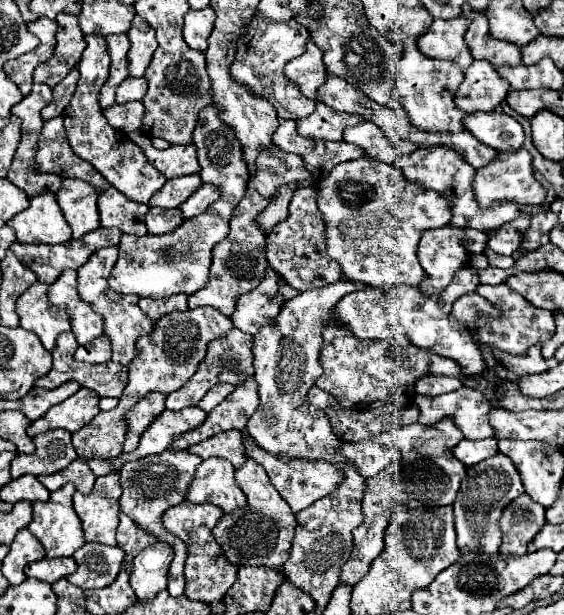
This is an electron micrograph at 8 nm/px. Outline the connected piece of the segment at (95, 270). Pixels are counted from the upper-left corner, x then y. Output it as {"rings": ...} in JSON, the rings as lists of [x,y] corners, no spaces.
{"rings":[[[117,247],[101,249],[101,251],[93,253],[93,257],[89,257],[89,261],[79,269],[79,297],[85,303],[89,303],[95,313],[99,313],[103,317],[103,333],[109,337],[111,349],[113,349],[111,361],[129,365],[129,361],[133,361],[133,357],[137,355],[137,339],[143,335],[149,335],[155,329],[155,323],[149,317],[145,317],[145,313],[139,309],[139,305],[137,305],[139,297],[121,295],[121,293],[115,293],[113,289],[109,289],[107,279],[111,275],[111,269],[117,263],[117,257],[119,257]]]}

